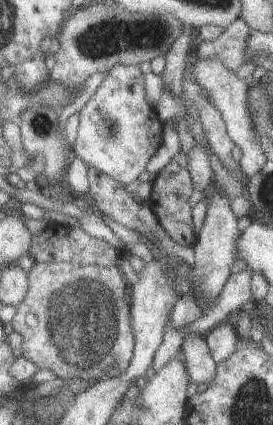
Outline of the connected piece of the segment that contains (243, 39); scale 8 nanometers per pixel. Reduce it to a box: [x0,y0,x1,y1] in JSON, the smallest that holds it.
[194,17,252,72]

